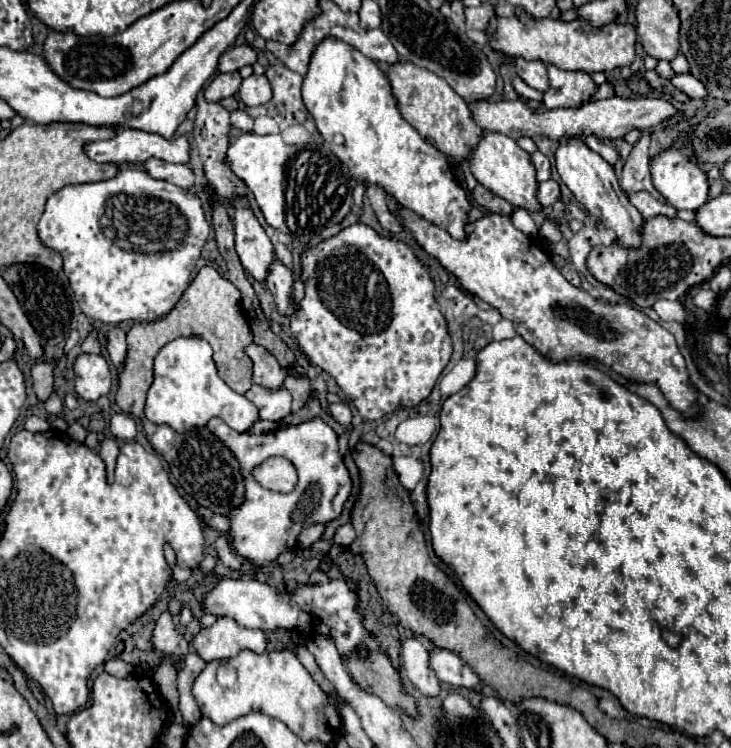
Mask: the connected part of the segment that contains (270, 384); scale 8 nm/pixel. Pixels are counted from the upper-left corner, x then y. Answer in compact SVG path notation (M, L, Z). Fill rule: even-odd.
M248 344L248 348L244 348L244 352L248 352L248 358L252 360L252 370L254 370L254 382L262 384L264 388L276 390L282 386L284 378L286 378L286 370L280 368L278 360L266 350L260 348L258 344Z

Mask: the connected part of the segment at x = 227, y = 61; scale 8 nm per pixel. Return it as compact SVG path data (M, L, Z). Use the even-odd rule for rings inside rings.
M242 44L242 46L232 46L228 48L220 60L218 60L218 72L236 72L238 68L246 66L246 64L254 64L256 62L256 52Z

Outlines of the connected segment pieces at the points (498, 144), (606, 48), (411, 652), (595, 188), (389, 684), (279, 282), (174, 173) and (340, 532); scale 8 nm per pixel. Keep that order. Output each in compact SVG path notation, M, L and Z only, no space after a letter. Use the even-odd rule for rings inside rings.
M486 132L480 138L480 144L470 152L468 164L470 164L474 178L490 192L502 196L504 200L508 200L510 204L518 208L526 208L532 212L540 210L540 204L536 200L538 182L536 182L534 166L530 162L530 154L520 150L516 140L512 140L510 136L504 136L500 132Z
M530 14L522 16L494 16L486 28L488 44L494 52L506 56L522 56L524 60L540 60L544 64L554 64L562 70L584 70L584 72L608 72L632 64L636 30L630 24L606 24L602 28L592 28L584 20L560 22L552 18L536 20Z
M408 638L402 646L404 650L404 670L408 680L424 694L424 696L438 696L440 694L440 678L432 672L428 664L430 650L418 638Z
M564 136L564 140L560 140L556 148L554 158L556 158L556 170L562 182L570 188L570 192L586 208L586 212L594 216L598 224L612 228L616 232L616 240L622 246L628 246L628 248L640 246L638 230L644 224L644 220L640 212L628 202L628 196L624 194L624 190L616 180L614 168L600 154L592 152L578 136Z
M368 652L368 660L360 660L356 654L346 660L350 676L364 688L380 696L390 708L402 710L406 716L418 716L418 702L404 690L400 672L392 666L390 658L382 652Z
M276 260L270 266L270 274L266 278L266 286L268 286L268 290L272 292L272 296L276 300L278 312L282 316L286 316L286 318L292 318L292 312L296 312L296 308L298 308L298 304L294 302L292 284L294 284L292 272L286 266L282 266L282 262Z
M152 158L152 160L144 162L144 168L152 178L166 180L180 188L190 188L194 184L194 174L186 164L172 164L172 162Z
M352 524L340 526L334 534L334 544L338 544L338 546L350 546L354 540L356 540L356 532L354 532Z

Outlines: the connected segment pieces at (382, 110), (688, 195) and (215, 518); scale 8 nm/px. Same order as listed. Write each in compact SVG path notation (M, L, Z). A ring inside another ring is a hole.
M322 40L316 44L312 52L312 60L308 64L308 74L302 82L302 98L308 112L314 118L318 132L322 134L326 146L350 168L352 176L364 184L382 184L386 192L394 194L400 206L416 212L420 218L444 228L452 238L464 238L466 226L466 210L470 202L466 192L454 180L448 158L428 144L398 112L396 100L388 90L388 80L384 72L366 56L352 56L354 48L344 44L344 40Z
M668 148L652 158L652 182L656 190L674 206L684 210L700 208L708 198L706 174L676 148Z
M200 508L200 514L206 518L206 522L208 522L212 528L220 530L222 534L228 534L228 532L230 532L230 520L228 520L228 518L218 516L218 514L212 514L208 508Z

